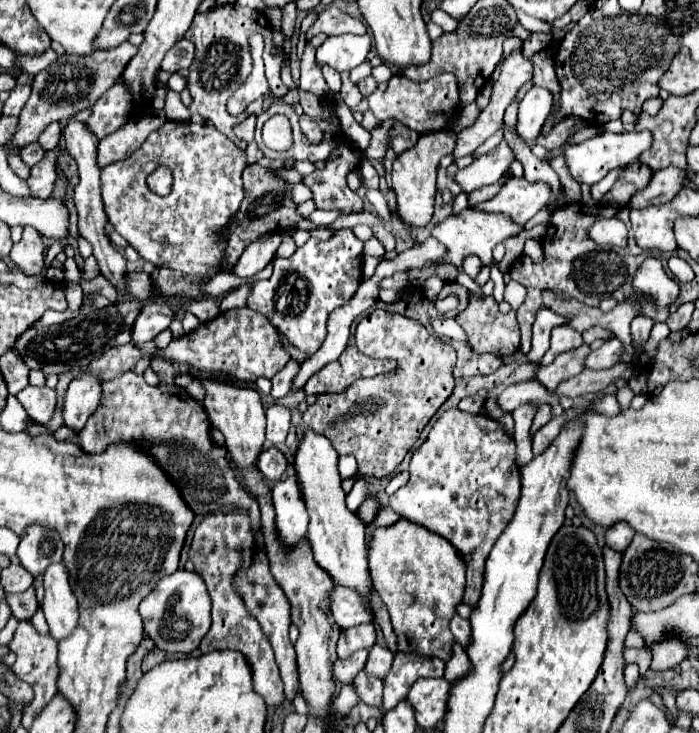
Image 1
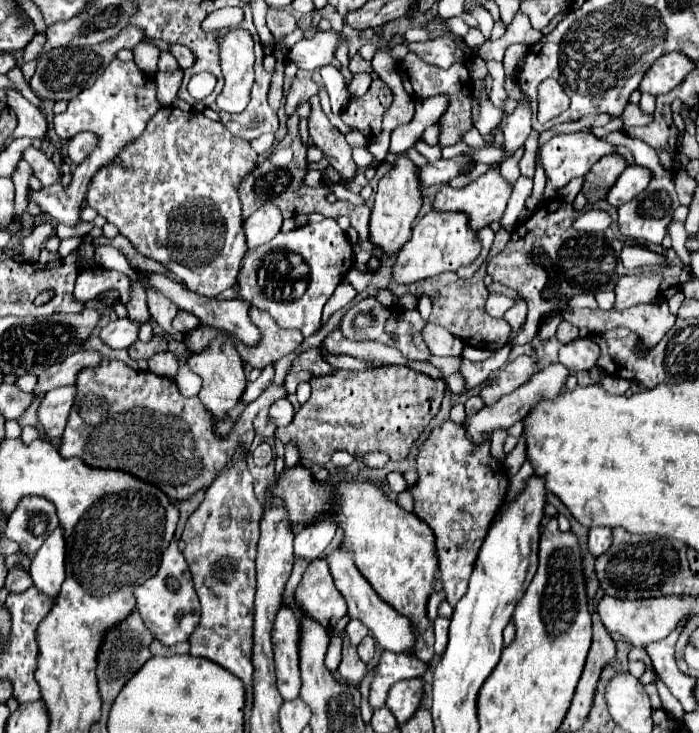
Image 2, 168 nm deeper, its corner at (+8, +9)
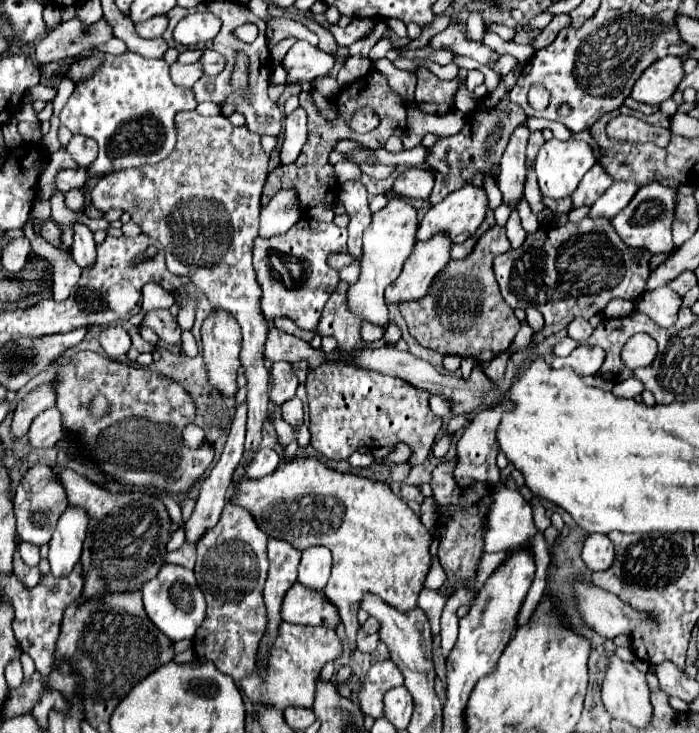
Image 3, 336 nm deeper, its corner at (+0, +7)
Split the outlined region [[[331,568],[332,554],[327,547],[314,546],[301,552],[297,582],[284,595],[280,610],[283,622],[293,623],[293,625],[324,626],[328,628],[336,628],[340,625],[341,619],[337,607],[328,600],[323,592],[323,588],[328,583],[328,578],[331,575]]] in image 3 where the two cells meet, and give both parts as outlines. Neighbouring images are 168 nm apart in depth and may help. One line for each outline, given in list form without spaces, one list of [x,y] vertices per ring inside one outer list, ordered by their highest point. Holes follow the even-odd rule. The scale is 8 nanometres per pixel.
[[[314,546],[301,552],[297,582],[305,590],[323,590],[331,575],[332,554],[327,547]]]
[[[298,582],[284,595],[280,615],[283,622],[293,625],[336,628],[341,623],[337,607],[328,600],[323,590],[305,590]]]

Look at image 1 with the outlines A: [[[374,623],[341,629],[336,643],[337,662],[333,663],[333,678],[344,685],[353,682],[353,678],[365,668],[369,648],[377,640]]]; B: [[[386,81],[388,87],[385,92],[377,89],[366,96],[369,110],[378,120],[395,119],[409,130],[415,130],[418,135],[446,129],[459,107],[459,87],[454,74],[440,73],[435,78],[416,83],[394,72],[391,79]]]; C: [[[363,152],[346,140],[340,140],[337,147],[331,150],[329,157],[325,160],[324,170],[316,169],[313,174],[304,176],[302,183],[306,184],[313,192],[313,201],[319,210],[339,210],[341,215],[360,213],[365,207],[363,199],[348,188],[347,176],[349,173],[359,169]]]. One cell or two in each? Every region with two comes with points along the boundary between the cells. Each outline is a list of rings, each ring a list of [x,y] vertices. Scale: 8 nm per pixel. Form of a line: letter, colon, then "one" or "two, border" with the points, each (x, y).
A: two, border (368, 649), (357, 649), (347, 658), (337, 661)
B: one
C: one

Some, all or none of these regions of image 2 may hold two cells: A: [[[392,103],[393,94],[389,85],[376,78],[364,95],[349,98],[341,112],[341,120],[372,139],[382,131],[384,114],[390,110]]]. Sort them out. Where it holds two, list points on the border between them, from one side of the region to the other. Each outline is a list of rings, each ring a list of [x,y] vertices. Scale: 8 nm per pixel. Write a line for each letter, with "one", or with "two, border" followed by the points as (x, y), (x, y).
A: one

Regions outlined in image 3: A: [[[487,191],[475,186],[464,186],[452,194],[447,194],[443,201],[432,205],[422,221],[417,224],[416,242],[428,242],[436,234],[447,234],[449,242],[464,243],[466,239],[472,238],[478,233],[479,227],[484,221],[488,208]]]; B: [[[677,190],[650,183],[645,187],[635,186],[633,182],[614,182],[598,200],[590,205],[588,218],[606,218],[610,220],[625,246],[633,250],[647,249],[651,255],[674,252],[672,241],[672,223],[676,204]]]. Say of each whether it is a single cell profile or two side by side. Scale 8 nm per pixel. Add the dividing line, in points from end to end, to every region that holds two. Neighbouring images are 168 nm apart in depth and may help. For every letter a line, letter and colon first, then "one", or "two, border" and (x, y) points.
A: one
B: two, border (638, 188), (630, 200), (611, 220)

